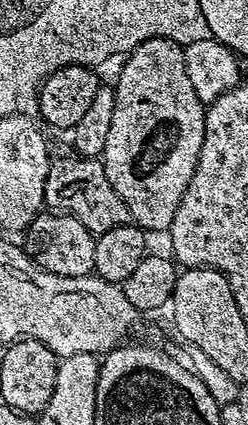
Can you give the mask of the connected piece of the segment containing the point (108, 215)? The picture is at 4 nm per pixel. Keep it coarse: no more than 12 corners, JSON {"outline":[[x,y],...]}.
{"outline":[[56,159],[43,206],[94,237],[129,222],[100,159]]}

